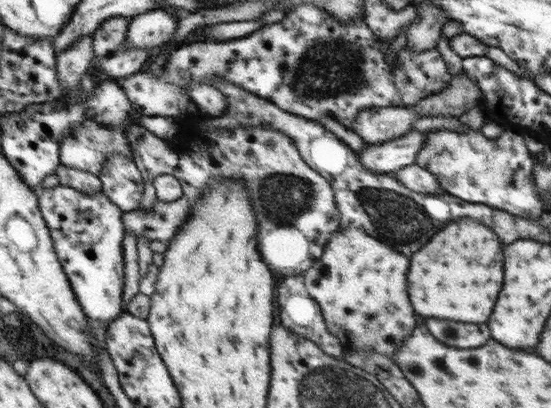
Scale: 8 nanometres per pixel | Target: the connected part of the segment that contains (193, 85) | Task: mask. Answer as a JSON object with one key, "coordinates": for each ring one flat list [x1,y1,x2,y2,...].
{"coordinates":[[197,81,185,83,187,94,195,101,198,111,217,118,225,113,229,106,226,96,216,86]]}

